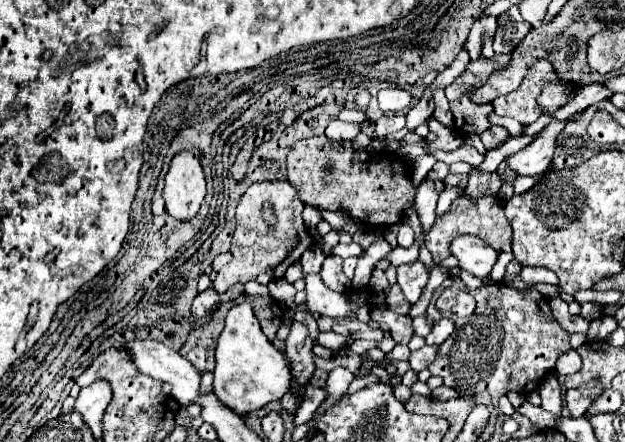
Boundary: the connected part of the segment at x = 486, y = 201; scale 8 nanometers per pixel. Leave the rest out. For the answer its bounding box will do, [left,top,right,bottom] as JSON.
[425,196,513,266]

